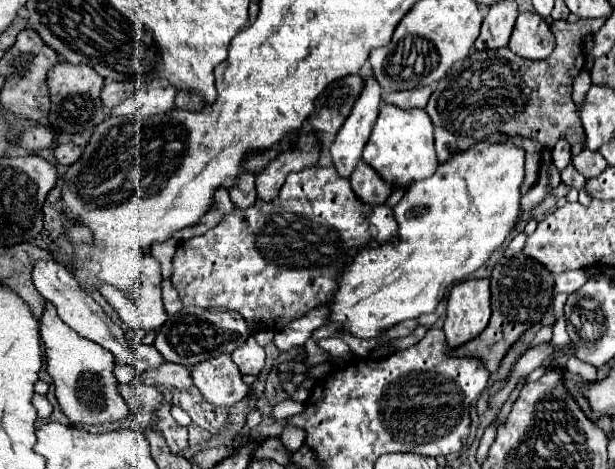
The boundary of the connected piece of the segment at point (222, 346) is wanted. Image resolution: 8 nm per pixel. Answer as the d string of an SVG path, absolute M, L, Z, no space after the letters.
M185 306L181 312L167 318L165 326L157 330L157 350L167 362L181 364L193 368L217 354L231 354L235 348L243 346L245 338L249 338L251 330L241 318L241 314L233 310L221 308L199 308L199 306Z

